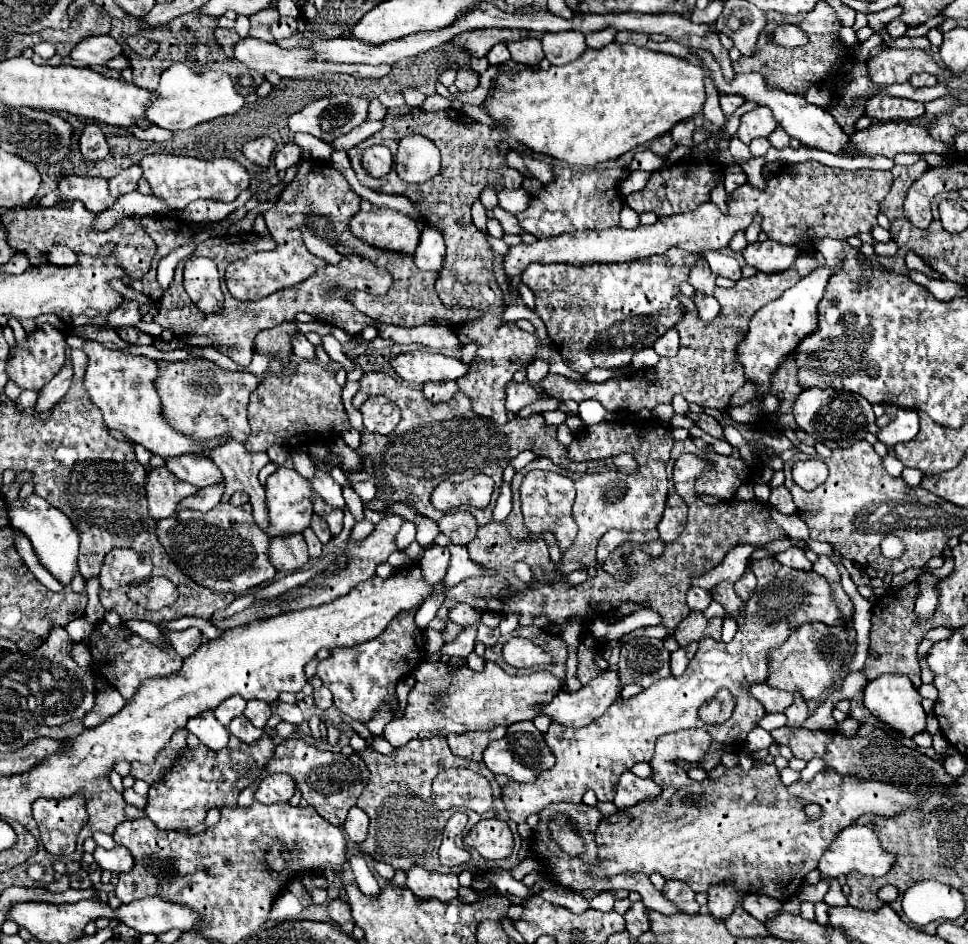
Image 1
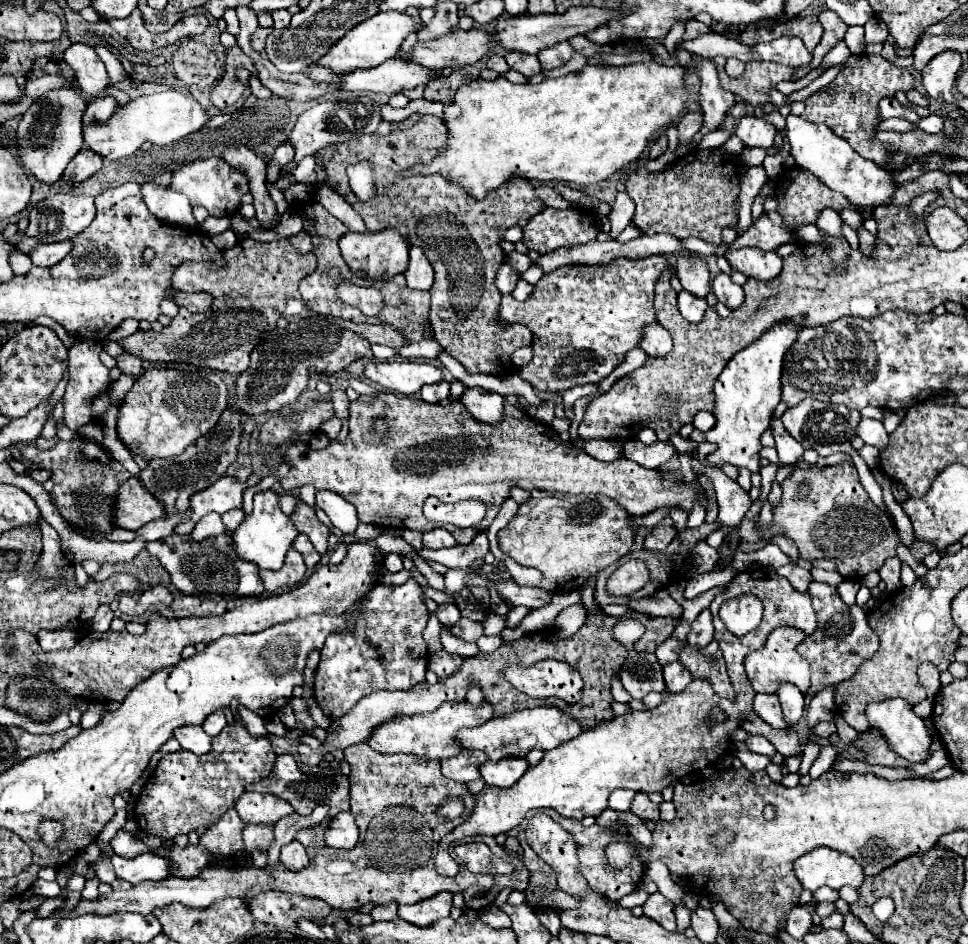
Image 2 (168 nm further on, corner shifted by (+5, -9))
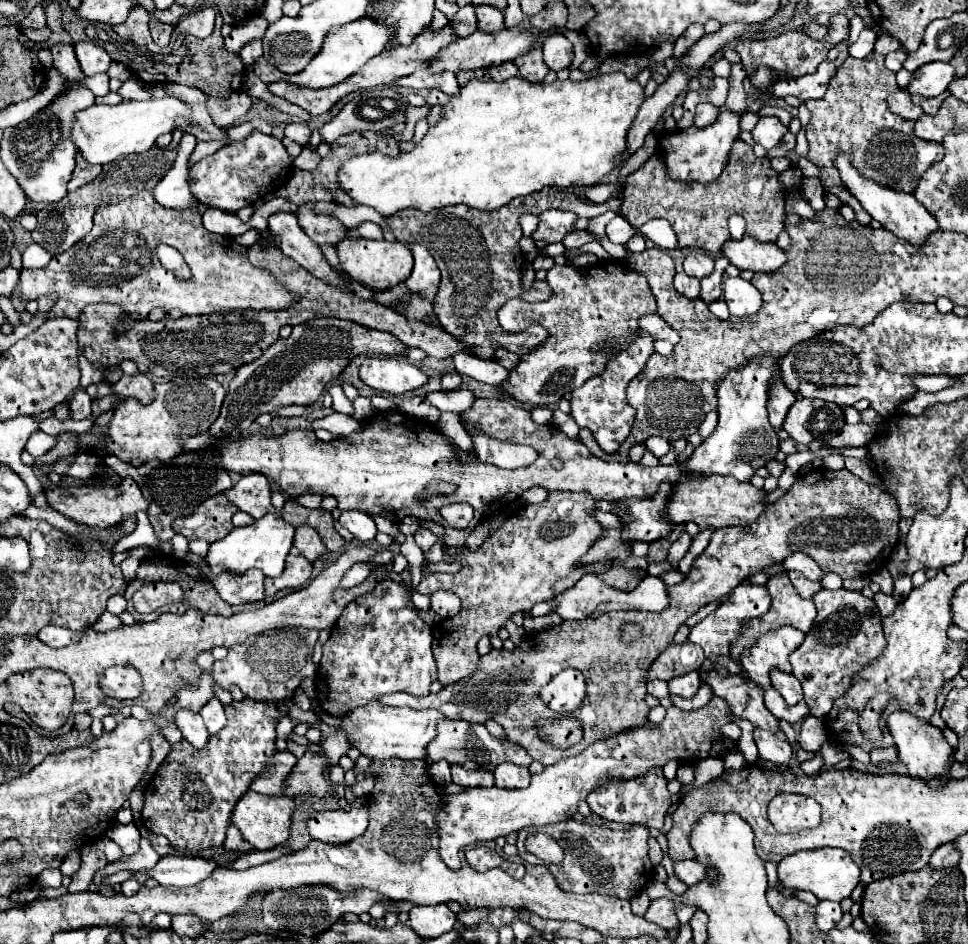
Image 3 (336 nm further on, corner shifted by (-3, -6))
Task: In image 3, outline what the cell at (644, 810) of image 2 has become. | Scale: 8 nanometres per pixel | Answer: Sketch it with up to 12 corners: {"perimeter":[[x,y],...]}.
{"perimeter":[[662,769],[594,789],[608,821],[662,829],[670,793]]}

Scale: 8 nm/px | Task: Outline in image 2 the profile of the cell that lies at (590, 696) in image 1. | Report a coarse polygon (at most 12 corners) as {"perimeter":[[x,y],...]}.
{"perimeter":[[554,706],[462,728],[456,742],[488,760],[524,758],[580,734]]}

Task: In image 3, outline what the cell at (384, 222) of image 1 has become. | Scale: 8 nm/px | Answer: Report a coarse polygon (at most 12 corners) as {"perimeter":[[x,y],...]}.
{"perimeter":[[356,237],[342,269],[374,291],[406,281],[414,263],[400,241]]}

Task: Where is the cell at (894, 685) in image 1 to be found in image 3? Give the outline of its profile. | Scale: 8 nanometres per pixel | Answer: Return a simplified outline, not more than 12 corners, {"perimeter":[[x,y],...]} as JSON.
{"perimeter":[[894,711],[888,729],[912,777],[948,777],[952,747],[928,721]]}

